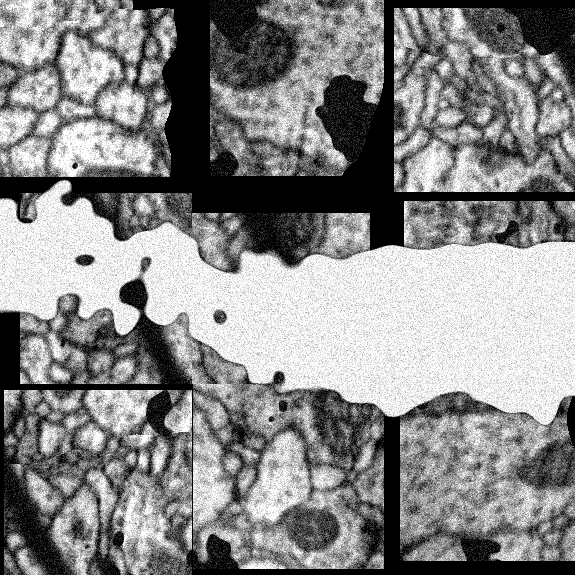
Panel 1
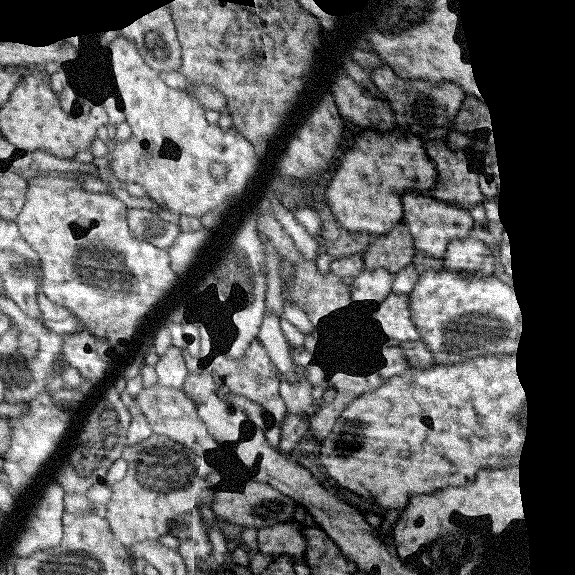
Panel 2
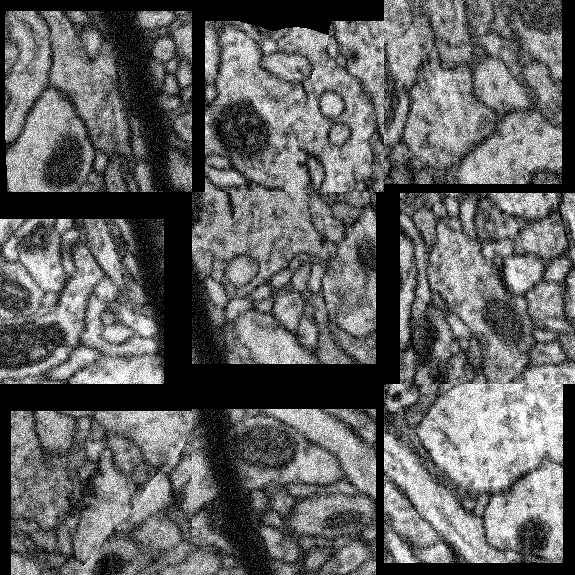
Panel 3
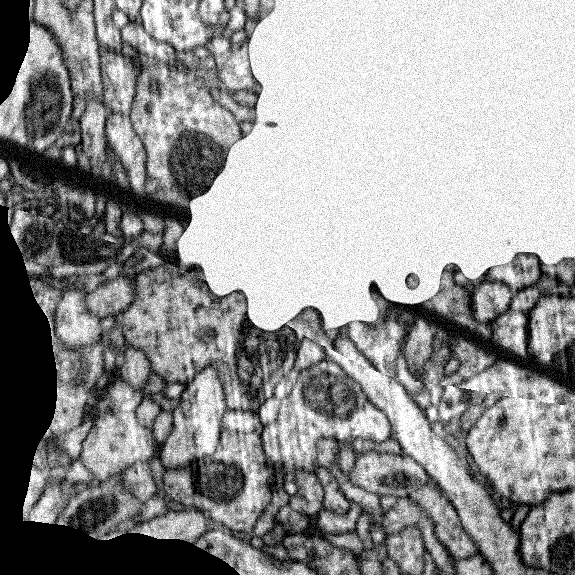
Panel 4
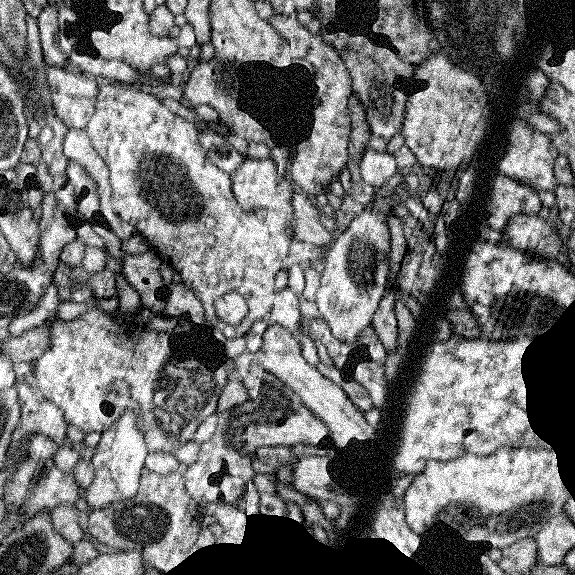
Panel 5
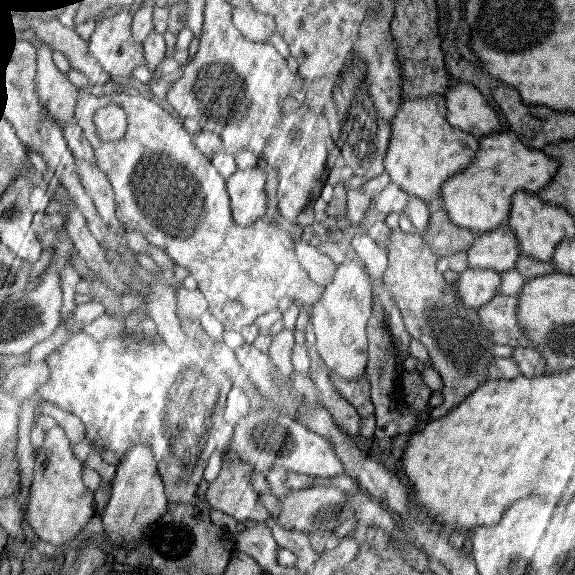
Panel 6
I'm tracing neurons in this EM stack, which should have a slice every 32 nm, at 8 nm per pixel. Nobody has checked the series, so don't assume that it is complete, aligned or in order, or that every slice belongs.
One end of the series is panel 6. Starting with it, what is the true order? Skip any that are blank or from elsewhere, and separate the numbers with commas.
6, 1, 3, 4, 5, 2

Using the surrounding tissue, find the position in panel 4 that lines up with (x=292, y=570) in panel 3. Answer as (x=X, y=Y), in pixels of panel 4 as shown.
(x=345, y=523)

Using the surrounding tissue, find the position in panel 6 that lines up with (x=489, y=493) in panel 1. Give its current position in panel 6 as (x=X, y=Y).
(x=571, y=452)

